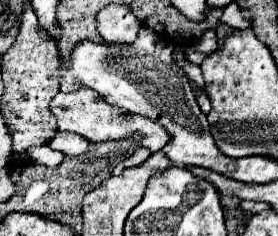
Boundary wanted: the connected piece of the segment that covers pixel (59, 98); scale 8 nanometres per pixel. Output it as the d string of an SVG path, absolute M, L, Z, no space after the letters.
M77 90L77 92L71 92L71 94L59 92L51 100L49 108L57 118L57 130L79 134L79 136L87 138L89 142L135 138L141 146L149 148L151 152L163 150L163 146L169 142L169 132L163 126L159 126L157 122L153 122L149 118L129 114L127 110L121 110L117 106L109 106L105 100L97 98L97 94L93 94L93 90Z

